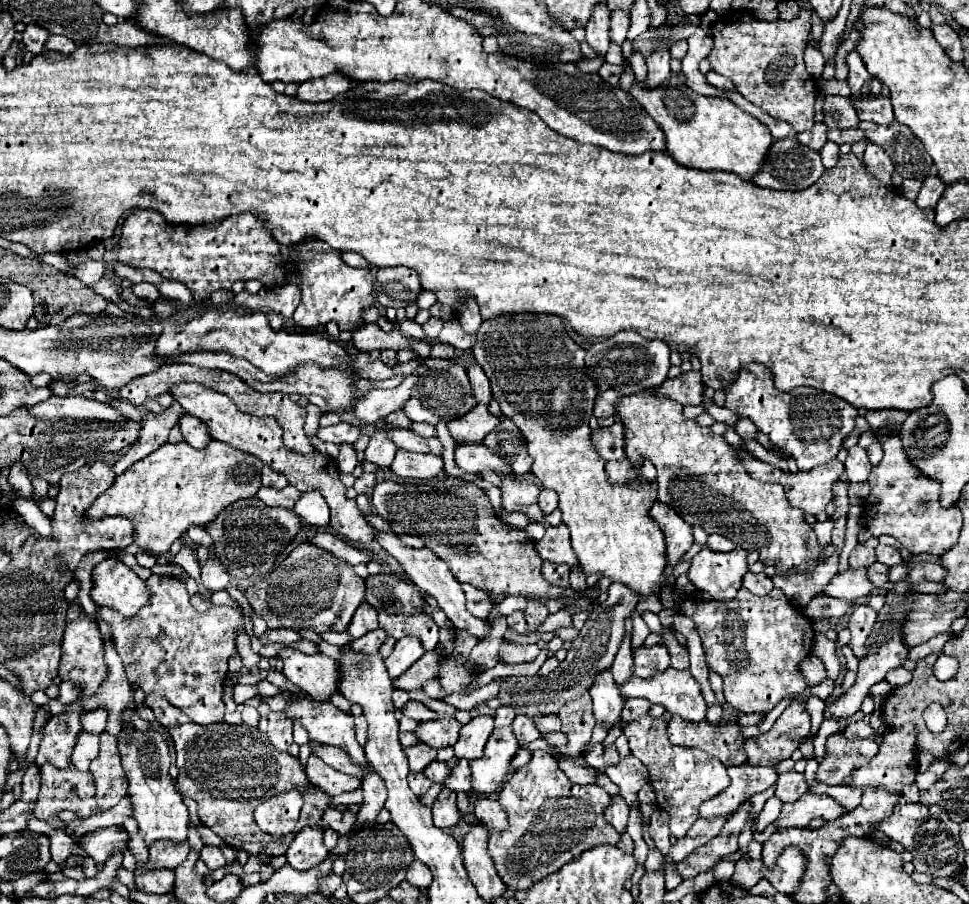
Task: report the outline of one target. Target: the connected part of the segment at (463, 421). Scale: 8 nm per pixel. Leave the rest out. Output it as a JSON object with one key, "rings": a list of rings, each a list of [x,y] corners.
{"rings":[[[476,404],[468,414],[462,418],[454,418],[448,422],[450,436],[460,442],[482,442],[482,438],[498,426],[500,418],[492,416],[484,404]]]}

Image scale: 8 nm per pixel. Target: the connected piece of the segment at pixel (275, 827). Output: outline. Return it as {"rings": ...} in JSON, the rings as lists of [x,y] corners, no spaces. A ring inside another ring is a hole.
{"rings":[[[288,790],[262,802],[254,812],[254,820],[262,832],[272,836],[284,836],[294,832],[300,808],[302,808],[302,792]]]}

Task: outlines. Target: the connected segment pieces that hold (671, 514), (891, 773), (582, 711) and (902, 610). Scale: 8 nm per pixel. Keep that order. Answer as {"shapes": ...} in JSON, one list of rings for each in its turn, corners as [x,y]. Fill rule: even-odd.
{"shapes":[[[[654,502],[650,508],[650,516],[654,522],[658,522],[660,530],[666,536],[666,552],[668,552],[668,562],[670,566],[666,568],[666,584],[674,586],[676,576],[672,576],[672,566],[682,558],[682,554],[692,546],[694,538],[692,538],[692,526],[686,524],[674,508],[662,504],[662,502]]],[[[906,724],[906,726],[900,726],[900,728],[886,730],[878,754],[872,756],[864,766],[852,770],[852,774],[848,776],[844,786],[858,788],[858,790],[880,788],[880,790],[890,790],[890,792],[902,796],[902,788],[912,786],[914,778],[916,778],[916,768],[908,766],[912,762],[912,750],[914,750],[914,726]]],[[[584,694],[582,698],[566,702],[566,706],[562,706],[558,716],[562,720],[562,732],[568,734],[568,746],[556,750],[566,756],[578,756],[582,746],[590,740],[592,730],[596,726],[590,706],[590,696]]],[[[900,582],[902,586],[896,586],[892,590],[888,590],[886,594],[886,604],[882,606],[882,610],[878,612],[878,620],[874,624],[874,630],[870,634],[870,638],[866,640],[866,656],[858,662],[858,678],[854,682],[854,686],[844,694],[840,696],[836,702],[832,702],[830,706],[826,706],[824,710],[824,718],[828,716],[834,716],[834,718],[846,718],[846,716],[852,716],[854,712],[860,710],[860,704],[864,700],[864,696],[868,694],[870,686],[884,680],[886,672],[892,670],[892,668],[898,668],[902,666],[902,662],[908,658],[908,646],[904,642],[904,622],[906,622],[906,614],[910,610],[910,606],[914,604],[914,600],[920,596],[918,592],[912,592],[912,584],[906,584],[906,582]]]]}

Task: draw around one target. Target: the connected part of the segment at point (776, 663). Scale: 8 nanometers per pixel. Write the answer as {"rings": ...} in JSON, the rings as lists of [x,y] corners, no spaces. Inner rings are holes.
{"rings":[[[740,588],[736,598],[730,602],[718,602],[718,600],[692,600],[684,598],[680,604],[680,612],[690,616],[696,624],[696,630],[702,638],[704,654],[708,666],[718,672],[724,680],[724,696],[726,702],[740,712],[760,712],[768,714],[784,696],[788,694],[802,694],[808,686],[800,672],[800,662],[810,654],[812,640],[814,640],[814,628],[812,620],[802,614],[798,606],[794,606],[786,594],[780,588],[772,588],[766,596],[754,596],[748,590]]]}

